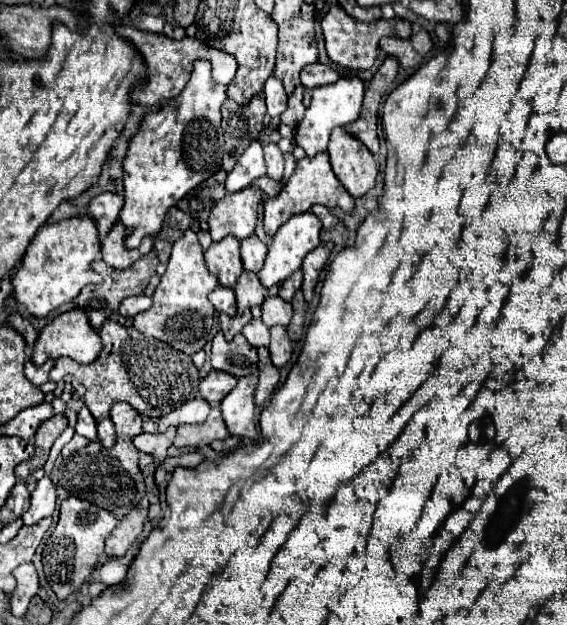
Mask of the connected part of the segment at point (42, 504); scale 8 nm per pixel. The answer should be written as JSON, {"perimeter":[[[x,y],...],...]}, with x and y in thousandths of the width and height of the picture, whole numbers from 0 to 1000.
{"perimeter":[[[76,762],[76,765],[65,771],[62,784],[55,787],[55,810],[51,810],[51,816],[41,822],[41,835],[44,835],[44,838],[62,838],[62,835],[69,835],[72,829],[90,826],[93,816],[97,816],[97,800],[101,800],[101,794],[97,794],[97,778],[93,778],[93,771],[90,771],[83,762]]]}

